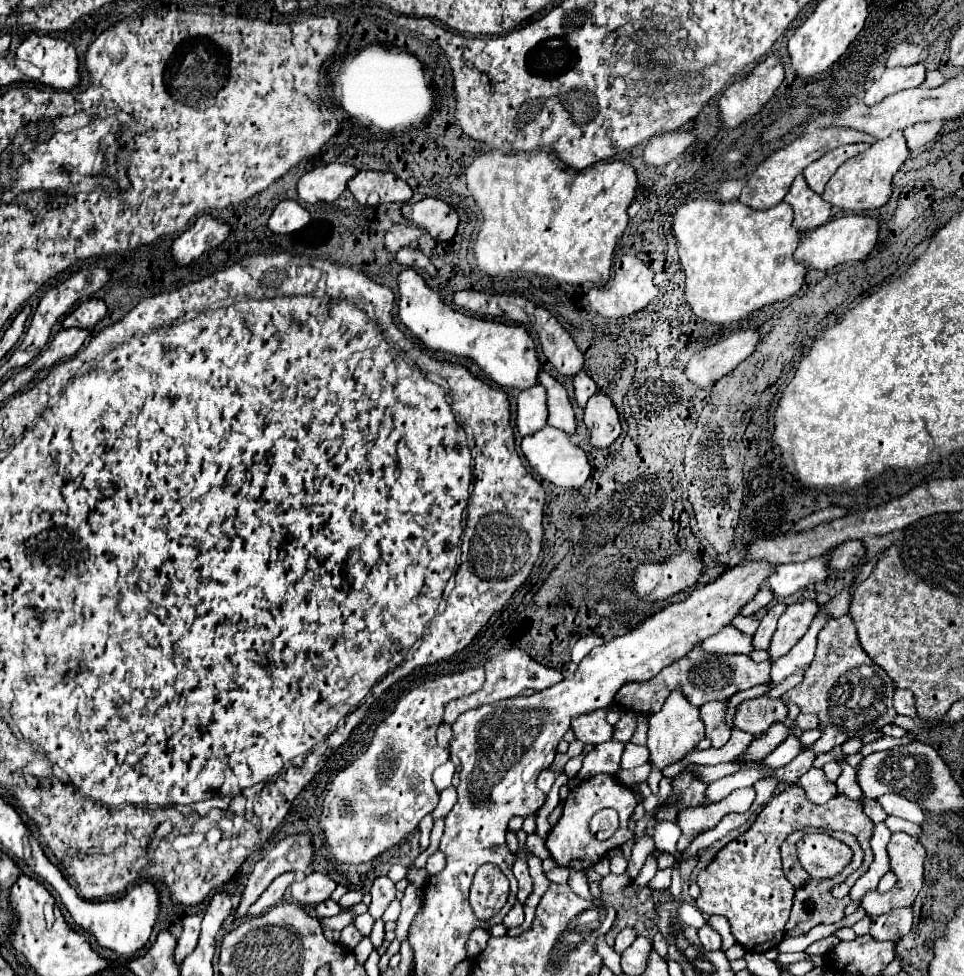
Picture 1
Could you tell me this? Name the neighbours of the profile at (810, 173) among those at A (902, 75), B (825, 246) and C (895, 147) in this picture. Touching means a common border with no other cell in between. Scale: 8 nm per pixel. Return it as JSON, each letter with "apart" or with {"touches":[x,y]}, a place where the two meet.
{"A":"apart","B":"apart","C":{"touches":[841,164]}}

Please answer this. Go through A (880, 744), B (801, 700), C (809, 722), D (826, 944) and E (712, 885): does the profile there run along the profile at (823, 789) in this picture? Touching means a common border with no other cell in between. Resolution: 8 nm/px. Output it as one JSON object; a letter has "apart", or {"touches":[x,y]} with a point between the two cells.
{"A":"apart","B":{"touches":[804,774]},"C":"apart","D":"apart","E":{"touches":[811,800]}}

